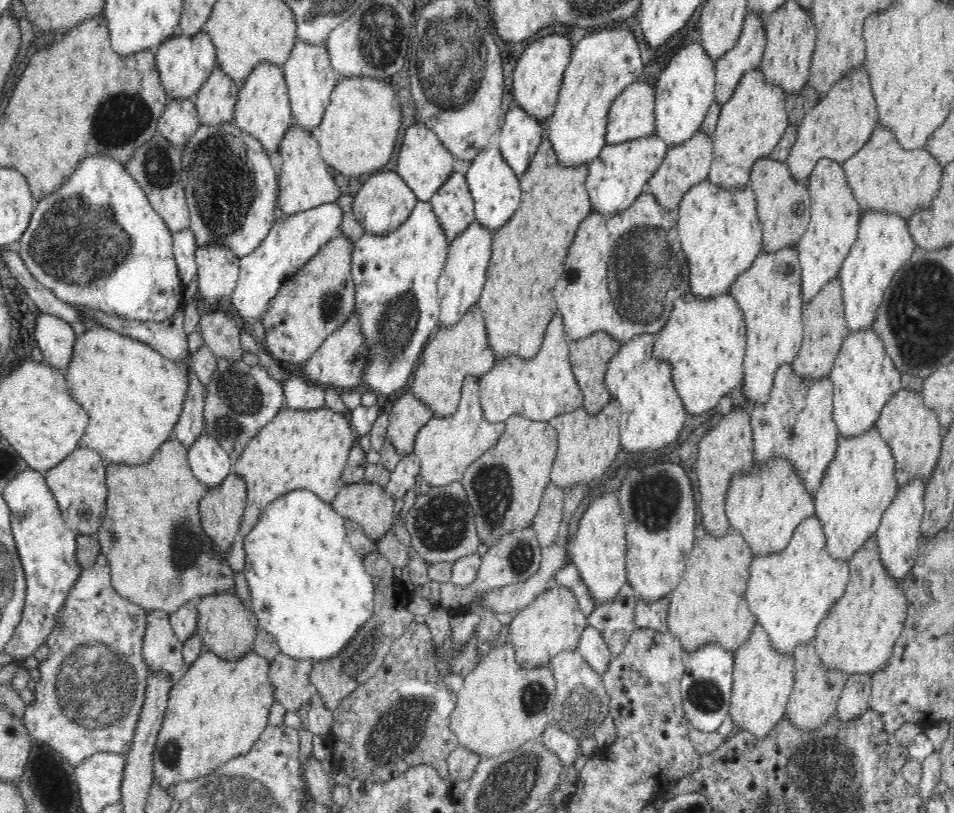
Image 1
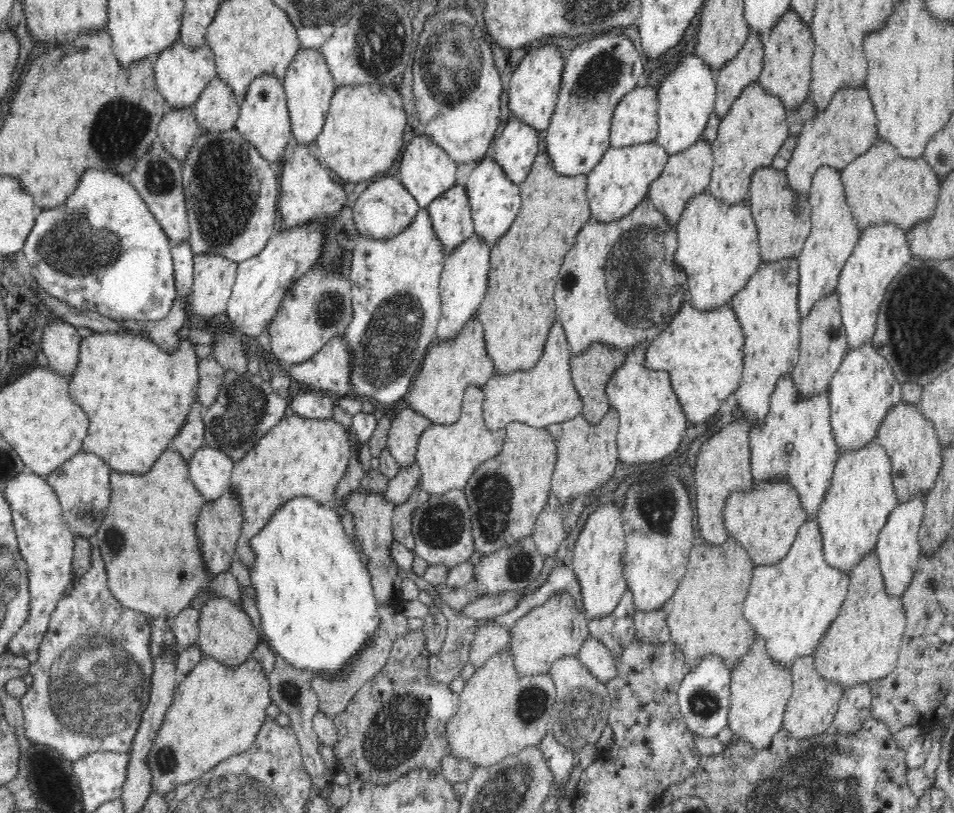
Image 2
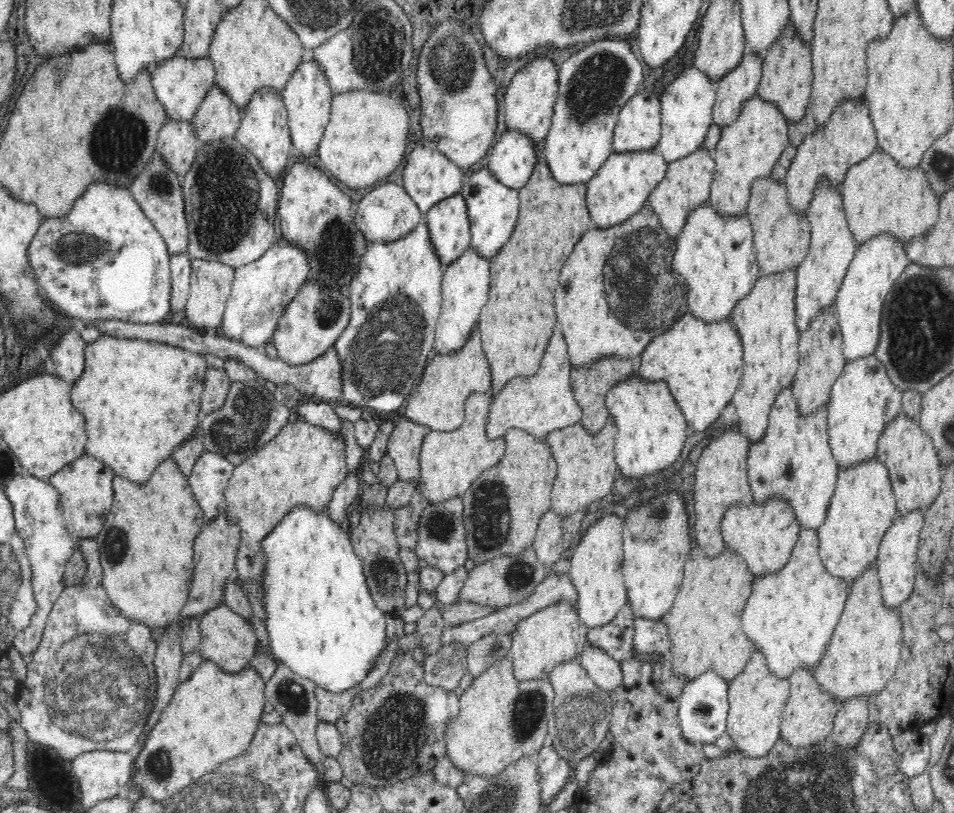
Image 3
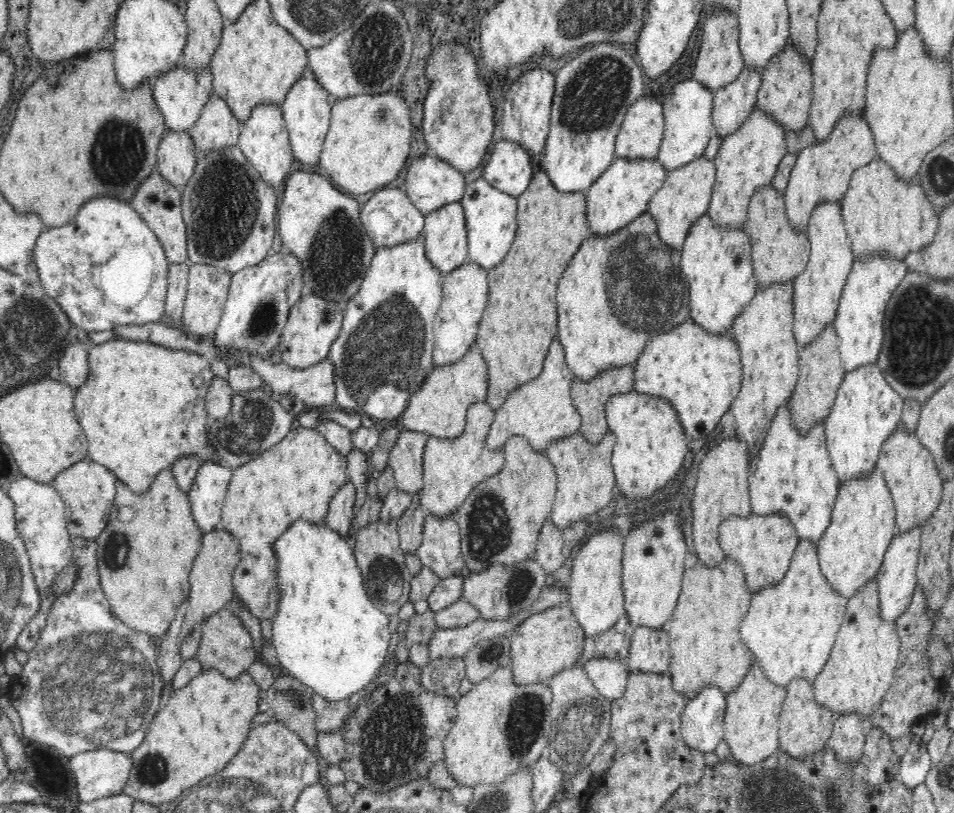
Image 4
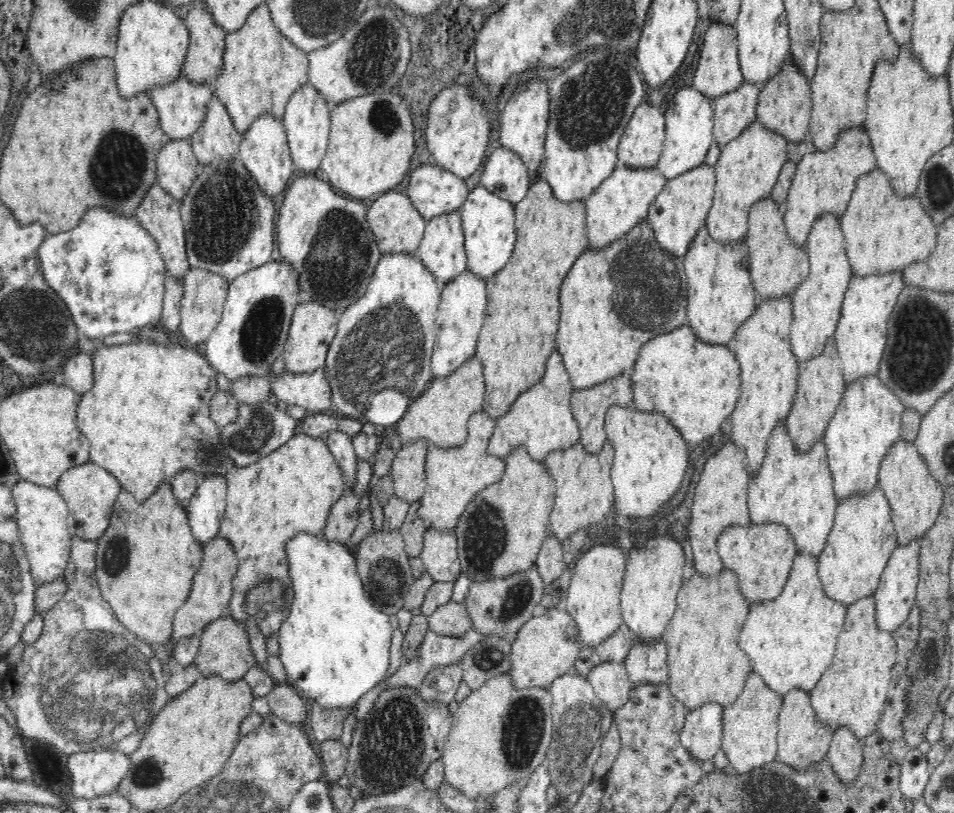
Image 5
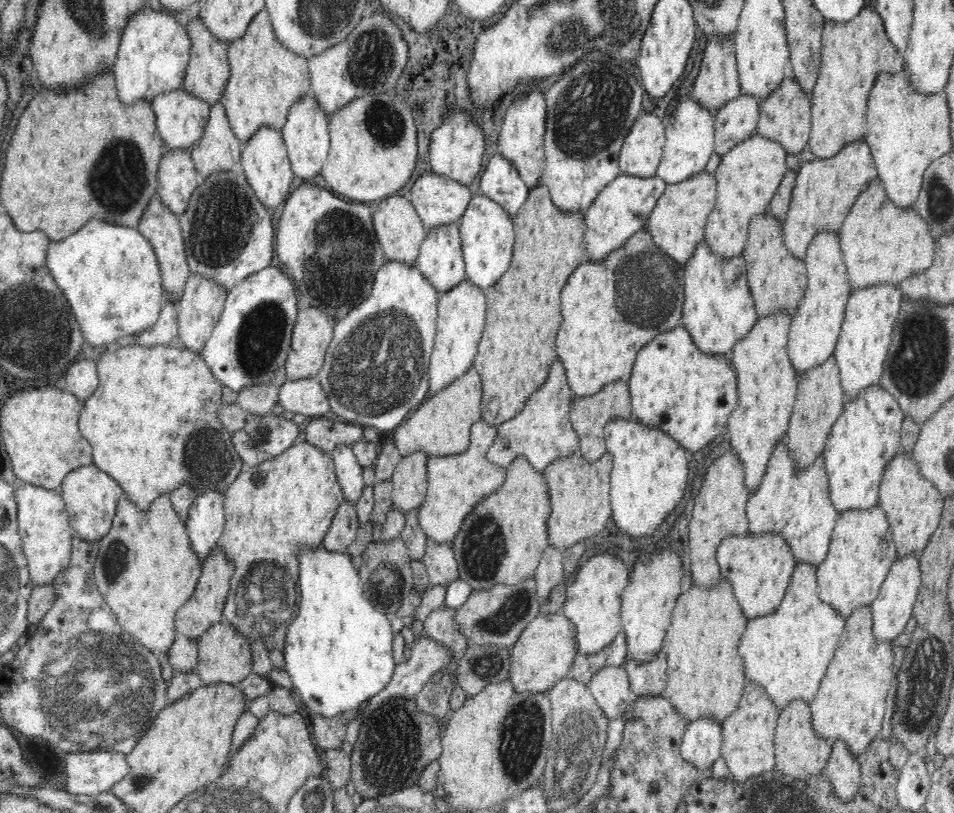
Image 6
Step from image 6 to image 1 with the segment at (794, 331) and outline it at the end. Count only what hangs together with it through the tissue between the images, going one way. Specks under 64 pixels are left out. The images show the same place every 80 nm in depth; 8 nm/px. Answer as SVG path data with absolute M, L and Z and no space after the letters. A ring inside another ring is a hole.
M822 158L816 162L809 183L811 220L805 234L797 243L802 280L803 302L809 302L841 271L844 259L857 240L861 210L848 184L843 165Z

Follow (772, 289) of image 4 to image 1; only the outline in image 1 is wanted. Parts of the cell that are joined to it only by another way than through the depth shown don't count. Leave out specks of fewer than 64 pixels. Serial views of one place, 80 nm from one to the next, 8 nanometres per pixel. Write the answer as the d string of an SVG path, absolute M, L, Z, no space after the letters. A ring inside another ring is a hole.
M797 246L781 249L776 253L764 253L756 256L752 267L744 272L734 285L730 293L742 309L746 323L746 350L743 366L743 394L751 404L766 404L772 390L776 369L780 364L793 364L793 360L800 351L803 340L803 300L801 268Z

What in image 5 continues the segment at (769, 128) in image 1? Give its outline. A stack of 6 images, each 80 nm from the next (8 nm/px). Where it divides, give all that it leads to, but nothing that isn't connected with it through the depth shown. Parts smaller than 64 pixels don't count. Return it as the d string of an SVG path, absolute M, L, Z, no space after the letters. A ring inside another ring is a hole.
M757 120L748 124L738 138L721 149L713 166L716 175L715 192L705 221L706 229L716 243L726 245L745 241L749 230L749 213L758 200L771 196L780 170L788 160L787 153L787 140Z

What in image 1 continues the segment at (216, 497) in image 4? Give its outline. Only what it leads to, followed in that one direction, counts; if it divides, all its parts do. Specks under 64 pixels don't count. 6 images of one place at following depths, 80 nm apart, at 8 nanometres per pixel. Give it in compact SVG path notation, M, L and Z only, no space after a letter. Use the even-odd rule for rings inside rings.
M202 432L187 450L187 459L193 475L207 488L213 490L232 472L229 454L208 433Z

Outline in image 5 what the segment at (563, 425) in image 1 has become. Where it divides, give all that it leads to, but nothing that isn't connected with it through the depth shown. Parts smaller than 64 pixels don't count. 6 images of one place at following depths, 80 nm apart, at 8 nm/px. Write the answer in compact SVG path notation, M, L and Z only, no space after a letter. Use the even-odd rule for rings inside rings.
M581 441L564 450L556 450L544 460L548 474L556 483L555 502L550 514L549 530L562 542L576 534L578 530L587 530L593 524L600 524L613 505L614 488L611 479L611 468L614 449L609 442L600 452L588 452Z

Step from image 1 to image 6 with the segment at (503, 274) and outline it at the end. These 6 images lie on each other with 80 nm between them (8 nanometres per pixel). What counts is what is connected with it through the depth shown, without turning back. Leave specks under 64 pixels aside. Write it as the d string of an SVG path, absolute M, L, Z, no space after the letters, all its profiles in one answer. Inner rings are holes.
M538 185L530 190L526 203L513 218L515 244L512 264L508 272L486 292L488 314L486 314L486 330L473 362L473 367L481 378L482 402L481 418L490 426L497 427L512 420L524 406L530 394L538 390L548 378L548 370L556 358L556 334L562 322L560 316L560 292L568 280L568 276L576 270L576 266L584 260L586 244L585 212L562 213L550 200L548 187Z

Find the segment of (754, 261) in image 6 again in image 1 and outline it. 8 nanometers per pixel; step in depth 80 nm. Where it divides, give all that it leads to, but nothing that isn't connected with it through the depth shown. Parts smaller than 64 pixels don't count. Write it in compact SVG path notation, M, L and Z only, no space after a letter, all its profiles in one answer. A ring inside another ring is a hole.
M770 156L756 160L749 179L755 194L758 221L762 228L762 252L776 253L781 249L796 246L811 220L808 180L794 180L786 161L772 160Z

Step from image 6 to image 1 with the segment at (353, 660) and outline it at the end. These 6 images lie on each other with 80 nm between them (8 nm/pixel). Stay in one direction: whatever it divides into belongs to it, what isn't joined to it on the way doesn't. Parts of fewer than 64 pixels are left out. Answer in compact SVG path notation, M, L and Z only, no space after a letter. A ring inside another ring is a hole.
M297 489L293 492L288 492L288 495L282 495L282 497L272 500L264 508L264 512L262 512L262 516L260 516L256 526L252 528L252 532L248 532L248 536L243 538L243 548L245 550L245 569L243 573L251 594L252 610L256 615L259 627L262 627L275 638L279 650L285 656L296 660L311 660L312 663L334 658L336 654L340 654L348 646L350 640L360 630L360 626L366 624L372 618L375 599L373 578L366 572L363 565L363 557L360 557L350 545L346 537L346 529L344 529L344 520L345 518L333 509L331 503L324 502L318 495L308 490Z

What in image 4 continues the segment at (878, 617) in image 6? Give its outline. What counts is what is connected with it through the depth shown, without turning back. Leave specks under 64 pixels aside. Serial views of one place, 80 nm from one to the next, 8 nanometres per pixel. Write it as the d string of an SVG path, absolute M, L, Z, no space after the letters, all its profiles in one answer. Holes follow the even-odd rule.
M920 526L910 528L908 532L896 530L890 546L886 548L882 566L878 570L876 581L879 592L880 616L886 622L895 622L906 612L908 604L911 603L914 590L917 586L917 570L919 562L919 552L921 545Z

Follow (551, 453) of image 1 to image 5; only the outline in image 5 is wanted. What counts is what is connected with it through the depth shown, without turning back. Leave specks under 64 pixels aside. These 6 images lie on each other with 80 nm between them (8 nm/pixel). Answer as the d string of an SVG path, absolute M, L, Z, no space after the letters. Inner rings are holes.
M515 448L504 459L504 474L500 479L498 483L484 488L468 502L455 529L461 574L465 574L471 582L490 580L490 578L508 578L516 572L524 572L535 566L540 546L549 530L550 514L555 502L556 483L548 474L544 462L536 462L528 454L527 449Z

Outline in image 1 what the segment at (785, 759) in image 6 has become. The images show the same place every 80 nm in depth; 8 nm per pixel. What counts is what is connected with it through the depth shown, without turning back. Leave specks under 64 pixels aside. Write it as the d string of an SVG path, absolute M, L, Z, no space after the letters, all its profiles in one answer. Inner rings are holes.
M798 646L794 652L795 684L786 710L788 721L800 731L816 731L821 728L837 712L840 694L845 686L845 674L833 668L825 668L815 648Z

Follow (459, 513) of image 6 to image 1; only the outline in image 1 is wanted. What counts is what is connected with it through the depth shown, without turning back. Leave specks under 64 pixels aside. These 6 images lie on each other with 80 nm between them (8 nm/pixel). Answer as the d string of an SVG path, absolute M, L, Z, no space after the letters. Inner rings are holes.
M473 375L466 376L456 412L452 416L432 416L416 433L413 452L419 458L419 474L430 488L461 483L468 464L478 460L488 448L496 445L496 440L502 436L504 429L505 423L492 424L486 420L480 404L478 379Z

